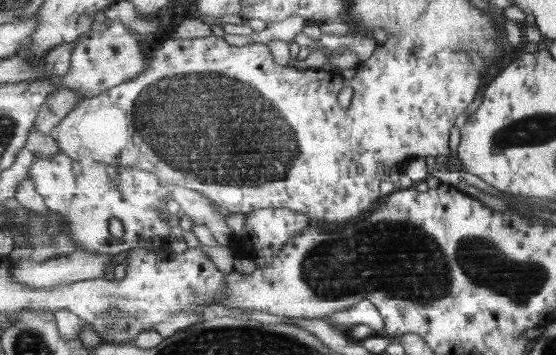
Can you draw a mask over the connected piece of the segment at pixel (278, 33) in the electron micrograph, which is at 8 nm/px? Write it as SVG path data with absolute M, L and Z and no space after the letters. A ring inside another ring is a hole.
M295 16L281 22L271 22L265 29L250 35L225 34L223 37L232 45L242 47L247 44L269 44L273 40L293 42L308 24L303 17Z

